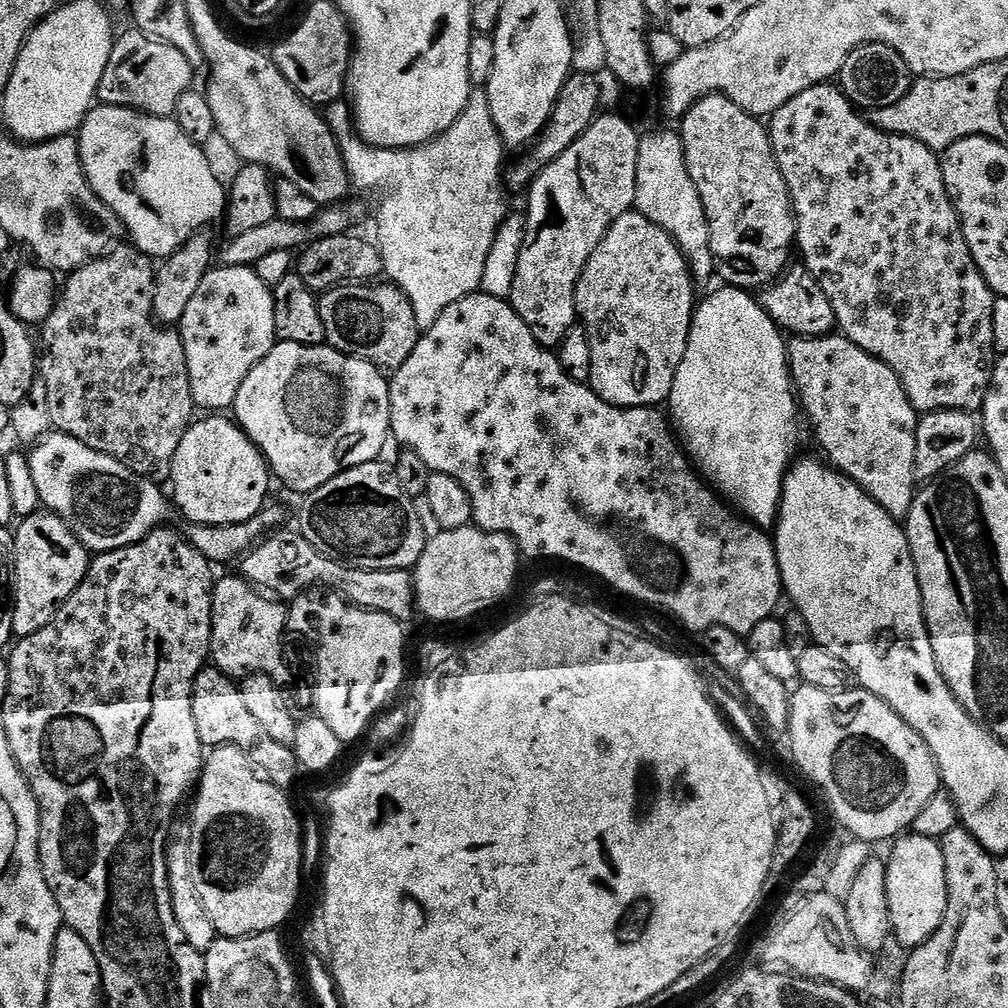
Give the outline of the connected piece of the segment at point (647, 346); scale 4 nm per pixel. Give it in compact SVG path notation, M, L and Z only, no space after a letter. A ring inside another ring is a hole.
M630 210L622 214L608 227L608 233L602 238L602 242L592 251L592 257L583 272L580 273L580 281L576 284L576 314L579 323L588 332L590 342L590 387L597 396L604 399L607 404L613 404L616 408L654 408L663 405L667 401L670 390L674 386L674 374L686 354L688 335L692 329L692 313L698 303L698 295L694 289L692 271L684 256L680 253L680 247L670 238L666 230L654 226L640 212Z

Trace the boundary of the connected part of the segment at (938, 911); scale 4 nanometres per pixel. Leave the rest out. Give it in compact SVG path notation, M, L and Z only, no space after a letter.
M904 834L891 845L892 853L886 856L886 902L888 903L888 923L891 935L908 950L916 950L940 928L948 911L948 891L946 890L946 862L942 862L939 839L930 836Z

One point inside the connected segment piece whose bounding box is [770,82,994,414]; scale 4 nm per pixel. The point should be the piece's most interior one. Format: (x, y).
(876, 229)

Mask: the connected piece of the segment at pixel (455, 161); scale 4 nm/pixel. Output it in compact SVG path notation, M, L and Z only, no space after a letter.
M473 91L468 105L445 132L414 148L375 148L364 143L354 131L352 113L343 99L327 105L326 119L336 136L351 183L368 192L384 195L376 212L374 237L384 267L383 275L408 300L414 310L417 328L426 329L438 319L442 310L446 310L446 306L481 291L480 282L490 246L506 219L502 168L500 172L506 149L500 143L500 132L492 121L487 91Z

